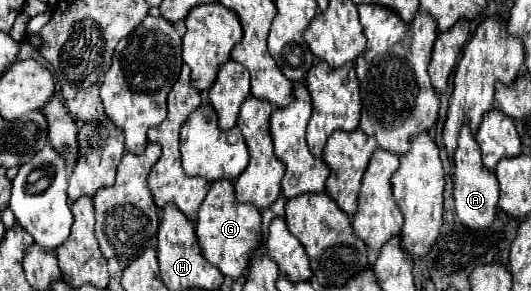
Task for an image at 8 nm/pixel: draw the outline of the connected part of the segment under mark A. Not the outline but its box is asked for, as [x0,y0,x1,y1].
[453,120,499,228]

